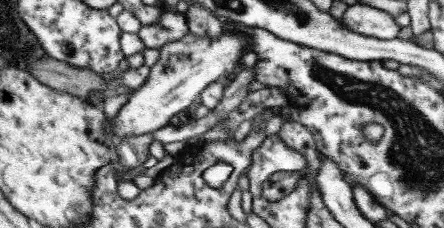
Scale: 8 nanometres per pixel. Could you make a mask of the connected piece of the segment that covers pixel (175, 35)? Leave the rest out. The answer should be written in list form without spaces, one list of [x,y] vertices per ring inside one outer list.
[[[167,17],[156,25],[146,25],[137,33],[148,49],[159,50],[166,43],[184,38],[190,32],[190,25],[184,25],[184,17]]]

